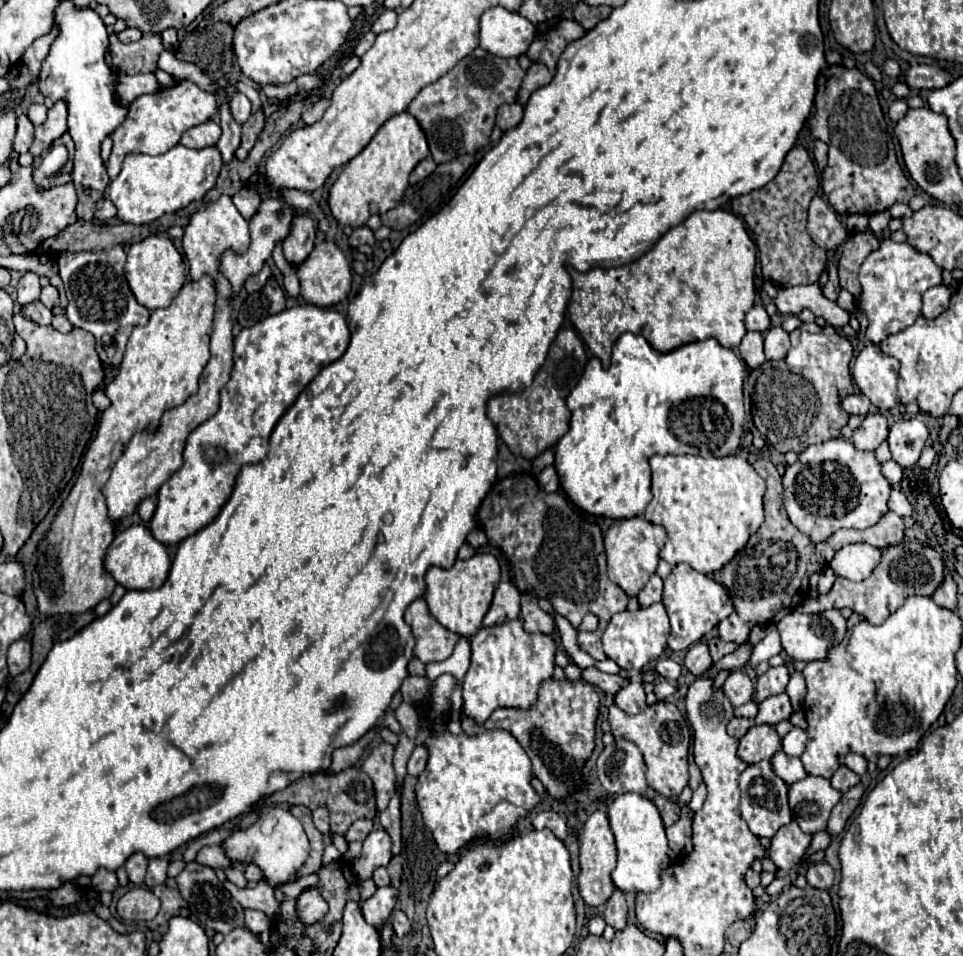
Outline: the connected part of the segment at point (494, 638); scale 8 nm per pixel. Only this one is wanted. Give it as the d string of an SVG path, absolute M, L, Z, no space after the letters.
M521 618L481 628L471 638L471 666L463 678L463 712L477 724L483 724L495 708L527 710L539 692L539 684L553 676L557 644L551 636L529 634Z

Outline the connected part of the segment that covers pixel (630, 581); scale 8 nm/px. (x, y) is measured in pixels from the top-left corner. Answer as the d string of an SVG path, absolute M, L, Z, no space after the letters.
M641 516L615 520L609 526L609 530L605 532L605 554L607 554L609 578L617 586L621 586L629 596L637 596L639 590L649 580L649 576L655 574L655 570L657 570L659 550L663 548L665 538L667 538L667 534L665 534L663 526L655 526Z

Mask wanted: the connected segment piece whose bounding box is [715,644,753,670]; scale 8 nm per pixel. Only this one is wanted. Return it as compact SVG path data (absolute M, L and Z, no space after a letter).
M741 644L733 654L727 654L721 662L717 662L715 668L719 668L719 670L725 670L725 668L727 670L739 670L749 662L751 652L753 652L751 644Z

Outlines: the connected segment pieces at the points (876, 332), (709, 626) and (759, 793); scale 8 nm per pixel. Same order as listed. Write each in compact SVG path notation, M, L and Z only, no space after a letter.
M889 238L865 258L859 270L859 282L863 288L859 306L869 318L865 336L873 344L881 344L887 336L909 328L921 315L921 294L927 288L941 284L941 268L929 258L929 254L919 252L911 244L899 244Z
M689 564L673 566L671 574L665 578L663 604L671 620L667 646L675 652L689 650L693 644L697 644L707 632L711 632L721 622L721 616L727 618L733 611L733 603L727 590L715 580L707 578L705 574L693 570Z
M769 760L751 764L741 774L741 814L745 822L749 824L749 830L759 838L763 836L773 838L781 826L793 820L789 804L787 804L787 784L775 776Z

